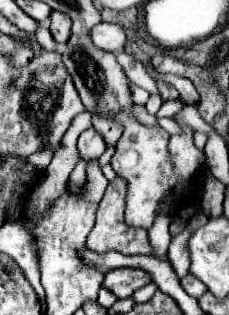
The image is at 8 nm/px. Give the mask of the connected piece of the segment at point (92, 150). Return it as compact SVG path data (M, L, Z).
M87 129L87 131L83 131L83 133L79 135L77 149L79 149L79 155L81 155L83 159L95 161L95 159L99 159L99 157L105 153L107 147L105 147L103 139L97 135L95 129Z

